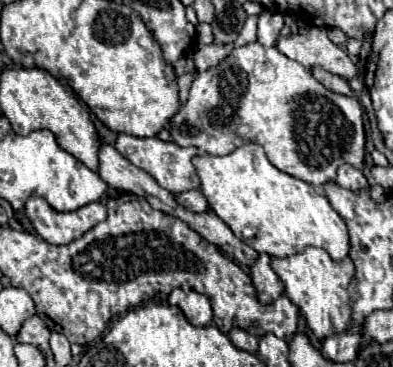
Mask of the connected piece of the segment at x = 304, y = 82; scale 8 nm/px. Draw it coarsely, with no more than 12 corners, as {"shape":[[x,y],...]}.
{"shape":[[258,41],[198,75],[174,143],[248,139],[316,187],[364,163],[360,103]]}

